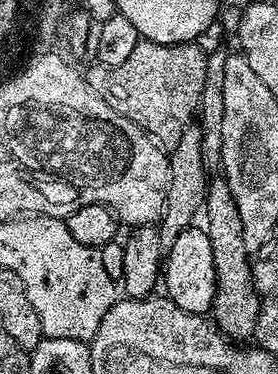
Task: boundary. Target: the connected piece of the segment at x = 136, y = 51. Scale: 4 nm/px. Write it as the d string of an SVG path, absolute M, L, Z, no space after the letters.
M141 40L121 63L116 66L91 64L95 66L85 70L85 77L93 92L97 92L113 112L121 112L121 116L140 126L158 145L170 148L181 140L181 132L192 125L205 88L208 51L199 45L198 41L157 44Z

